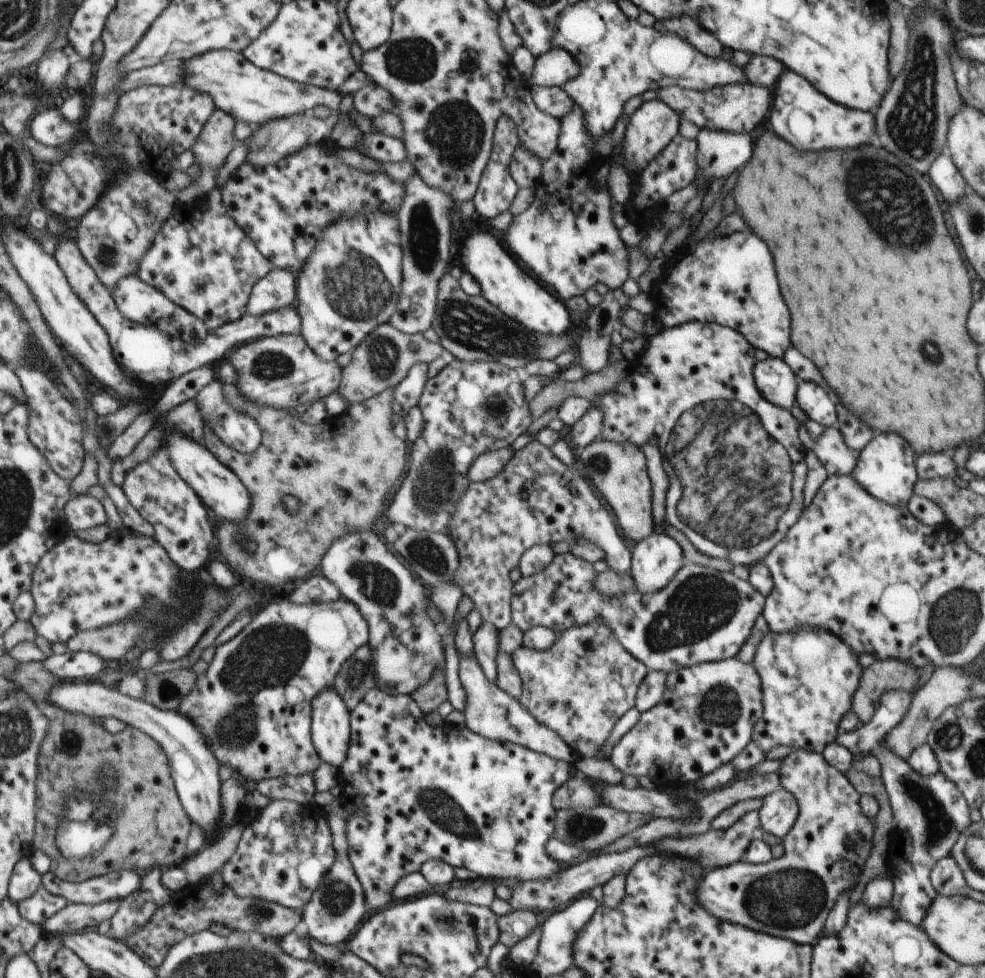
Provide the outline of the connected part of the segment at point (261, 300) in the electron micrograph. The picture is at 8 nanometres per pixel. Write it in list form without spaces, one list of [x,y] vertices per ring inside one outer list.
[[[274,267],[254,286],[246,315],[261,315],[296,303],[296,275],[288,269]]]

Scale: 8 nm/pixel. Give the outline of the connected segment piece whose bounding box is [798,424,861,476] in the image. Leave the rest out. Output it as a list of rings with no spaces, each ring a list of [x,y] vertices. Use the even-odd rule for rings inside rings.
[[[805,424],[799,425],[798,437],[806,449],[811,449],[816,453],[816,456],[823,462],[823,465],[827,468],[827,474],[839,474],[839,475],[850,475],[854,470],[856,463],[859,461],[861,451],[851,449],[844,440],[843,434],[834,427],[827,427],[827,429],[814,440]]]

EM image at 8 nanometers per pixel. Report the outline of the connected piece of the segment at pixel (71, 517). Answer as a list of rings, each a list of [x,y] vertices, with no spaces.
[[[82,494],[72,497],[72,500],[66,503],[66,520],[68,526],[75,532],[105,524],[108,516],[98,499]]]

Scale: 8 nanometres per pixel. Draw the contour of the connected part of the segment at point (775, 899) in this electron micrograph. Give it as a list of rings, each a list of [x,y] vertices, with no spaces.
[[[792,750],[780,763],[781,787],[797,800],[799,813],[790,832],[782,839],[784,854],[766,864],[744,860],[706,871],[697,887],[699,903],[721,921],[727,920],[775,937],[814,946],[824,935],[825,922],[836,901],[859,883],[860,875],[872,850],[874,820],[863,813],[860,795],[841,773],[824,760],[822,753]]]

